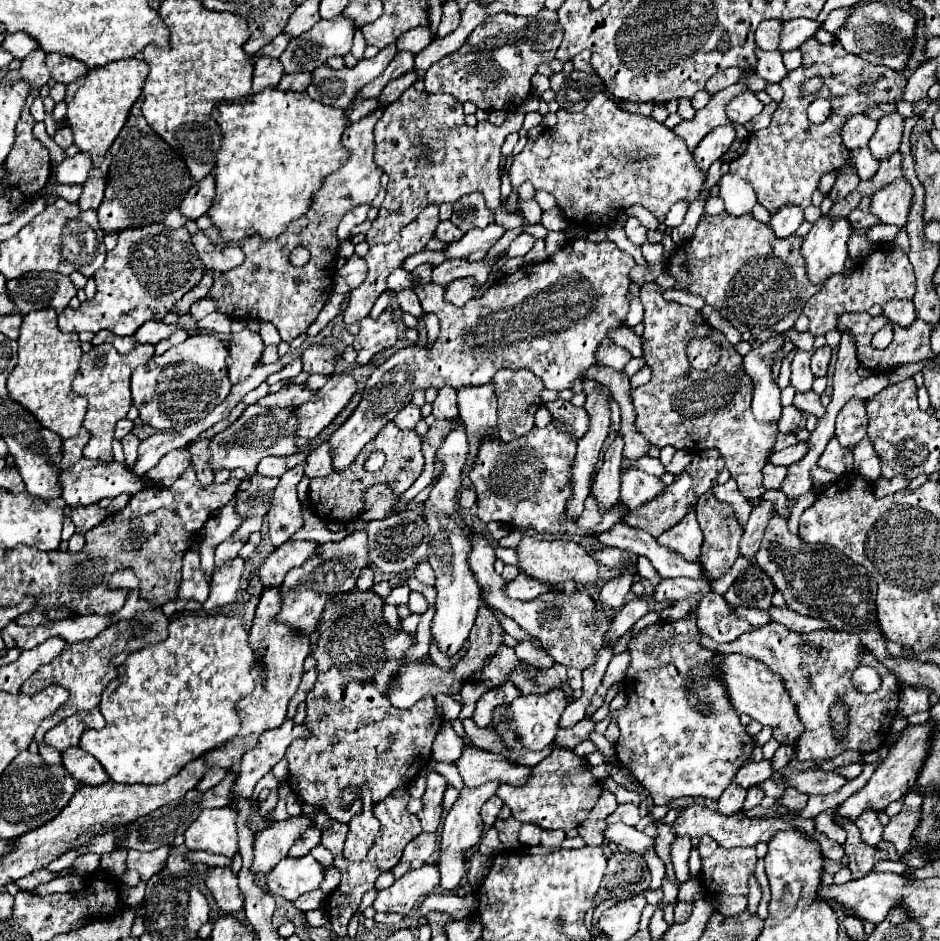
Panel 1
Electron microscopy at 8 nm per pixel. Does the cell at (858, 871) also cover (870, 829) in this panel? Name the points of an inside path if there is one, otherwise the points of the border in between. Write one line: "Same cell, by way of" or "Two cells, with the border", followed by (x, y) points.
Two cells, with the border (855, 822), (855, 825), (859, 828), (861, 839), (865, 841), (867, 845), (870, 845), (871, 847), (878, 849)

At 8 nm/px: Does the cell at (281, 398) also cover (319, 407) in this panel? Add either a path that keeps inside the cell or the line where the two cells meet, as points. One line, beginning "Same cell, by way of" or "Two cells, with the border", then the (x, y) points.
Two cells, with the border (294, 410), (297, 407), (299, 407), (299, 405), (306, 403), (308, 400), (311, 400), (312, 398), (315, 398), (317, 396), (317, 390)

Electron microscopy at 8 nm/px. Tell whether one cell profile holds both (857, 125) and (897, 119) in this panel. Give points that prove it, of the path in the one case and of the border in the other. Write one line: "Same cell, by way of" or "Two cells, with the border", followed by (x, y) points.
Two cells, with the border (868, 146), (871, 137), (873, 137), (873, 135), (875, 134), (878, 121)

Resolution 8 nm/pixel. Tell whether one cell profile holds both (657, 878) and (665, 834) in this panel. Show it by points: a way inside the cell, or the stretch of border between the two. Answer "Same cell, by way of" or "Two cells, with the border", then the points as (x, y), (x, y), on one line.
Two cells, with the border (655, 849), (655, 851), (657, 851), (657, 857), (659, 857), (659, 859), (661, 859), (661, 861), (665, 863), (666, 878)

